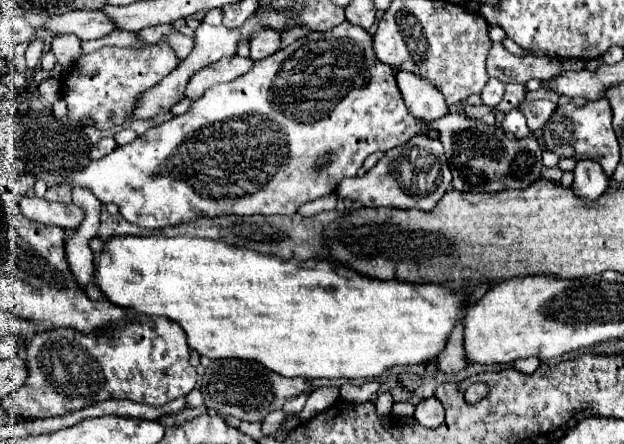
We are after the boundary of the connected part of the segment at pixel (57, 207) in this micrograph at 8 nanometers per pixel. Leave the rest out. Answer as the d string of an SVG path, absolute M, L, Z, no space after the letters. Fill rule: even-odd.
M24 196L20 200L22 214L38 224L54 224L60 228L76 228L82 222L82 210L72 204L64 206L58 202L48 202L46 198L36 196Z

